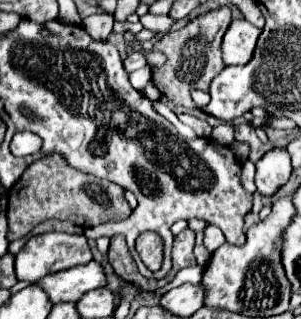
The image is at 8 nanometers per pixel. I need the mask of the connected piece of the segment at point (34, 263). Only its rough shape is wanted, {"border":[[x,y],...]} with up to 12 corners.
{"border":[[86,235],[30,237],[16,277],[36,283],[92,261]]}

